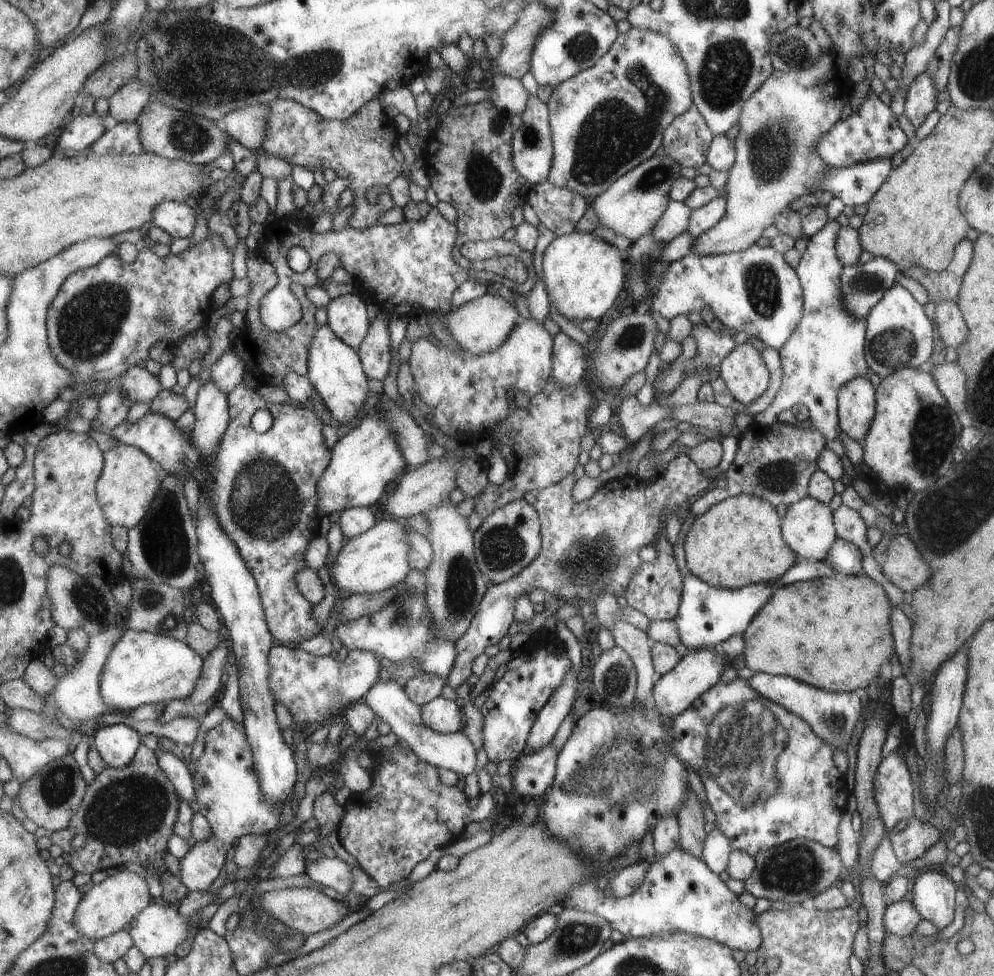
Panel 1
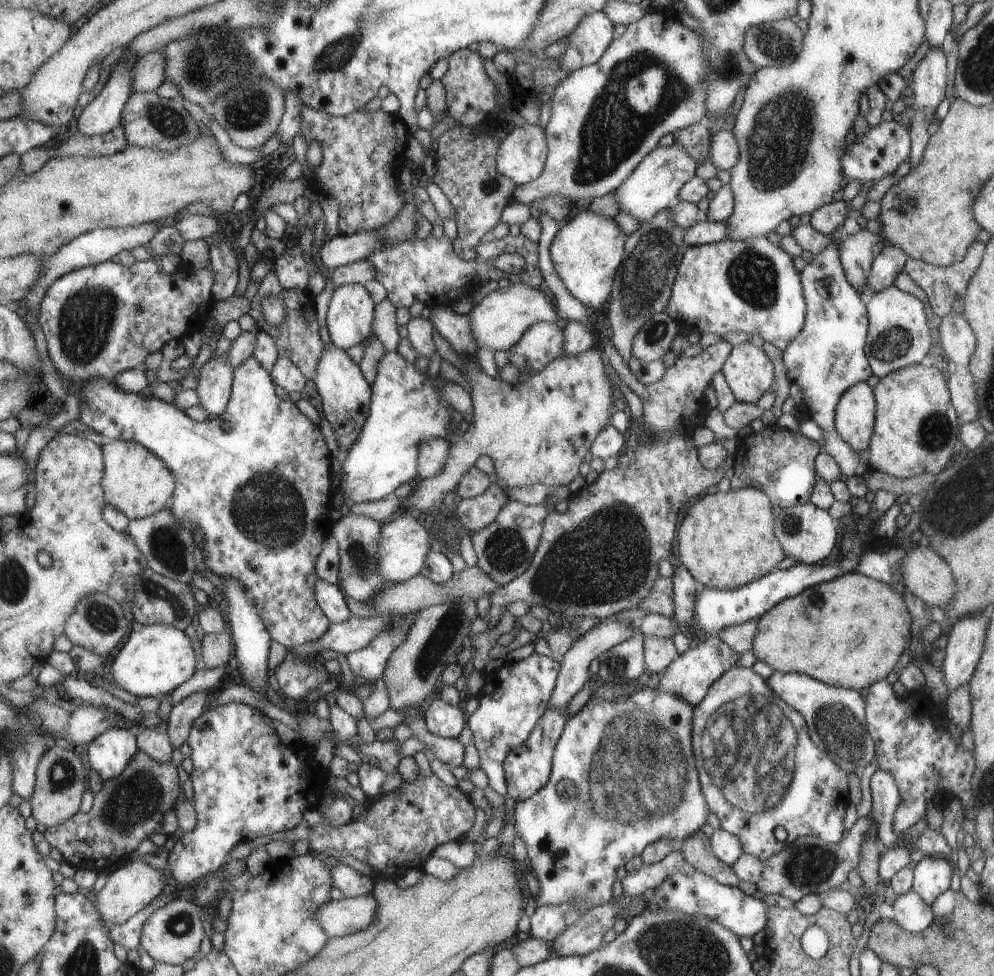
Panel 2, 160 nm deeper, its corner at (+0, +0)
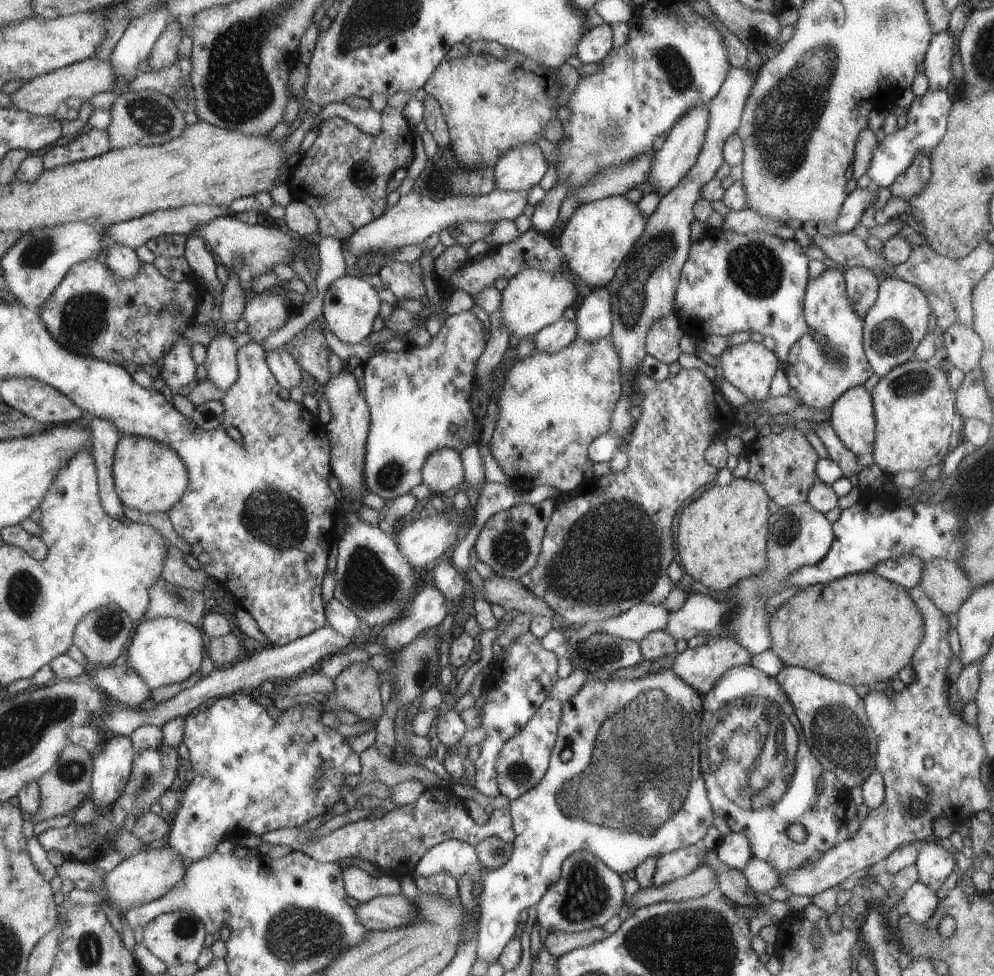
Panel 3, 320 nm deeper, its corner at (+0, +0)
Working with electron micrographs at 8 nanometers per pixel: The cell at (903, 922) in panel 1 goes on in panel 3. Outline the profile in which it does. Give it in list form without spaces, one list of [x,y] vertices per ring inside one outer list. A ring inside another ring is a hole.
[[[919,880],[906,888],[901,897],[906,915],[916,923],[927,920],[938,903],[935,891]]]

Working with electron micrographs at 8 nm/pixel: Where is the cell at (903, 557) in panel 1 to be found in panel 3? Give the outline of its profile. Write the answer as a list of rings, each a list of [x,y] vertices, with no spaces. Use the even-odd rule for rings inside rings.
[[[945,559],[924,561],[918,586],[943,614],[957,614],[972,592],[967,574],[955,561]]]

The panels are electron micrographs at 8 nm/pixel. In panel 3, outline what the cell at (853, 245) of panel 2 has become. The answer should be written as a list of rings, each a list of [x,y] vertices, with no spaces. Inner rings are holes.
[[[849,267],[843,275],[850,305],[854,313],[863,319],[869,307],[875,302],[878,293],[876,276],[863,267]]]

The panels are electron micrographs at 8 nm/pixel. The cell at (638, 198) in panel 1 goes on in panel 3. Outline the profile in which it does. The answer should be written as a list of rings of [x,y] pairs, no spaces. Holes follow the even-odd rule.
[[[707,104],[694,106],[682,117],[679,117],[675,124],[671,125],[663,143],[658,145],[657,150],[652,155],[652,168],[646,182],[655,184],[653,192],[663,196],[665,192],[677,185],[684,174],[695,164],[705,142],[705,134],[708,128],[708,110]]]

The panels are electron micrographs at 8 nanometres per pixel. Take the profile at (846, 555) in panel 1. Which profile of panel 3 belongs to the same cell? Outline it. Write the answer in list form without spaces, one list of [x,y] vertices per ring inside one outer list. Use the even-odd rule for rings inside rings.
[[[898,557],[878,563],[872,571],[909,590],[918,586],[923,565],[924,561],[917,557]]]

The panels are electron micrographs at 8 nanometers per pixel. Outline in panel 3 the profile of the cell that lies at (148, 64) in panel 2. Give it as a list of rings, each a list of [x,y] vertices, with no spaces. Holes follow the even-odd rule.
[[[172,19],[165,32],[157,39],[148,59],[153,71],[161,70],[179,60],[179,44],[183,35],[182,20]]]

